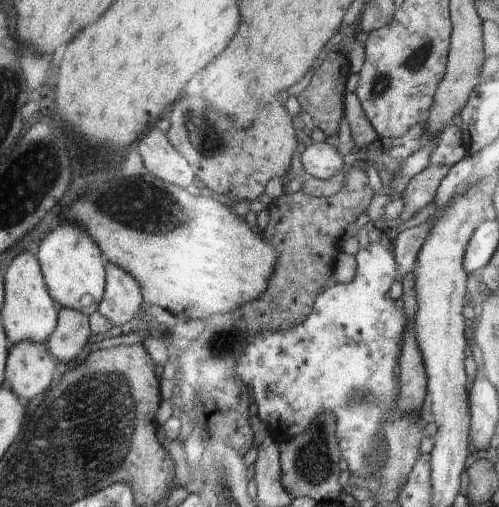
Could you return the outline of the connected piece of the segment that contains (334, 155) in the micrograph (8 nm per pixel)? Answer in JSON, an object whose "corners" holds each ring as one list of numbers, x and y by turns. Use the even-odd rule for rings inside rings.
{"corners":[[312,143,301,153,304,172,315,179,326,180,339,173,345,165,336,147,324,143]]}

